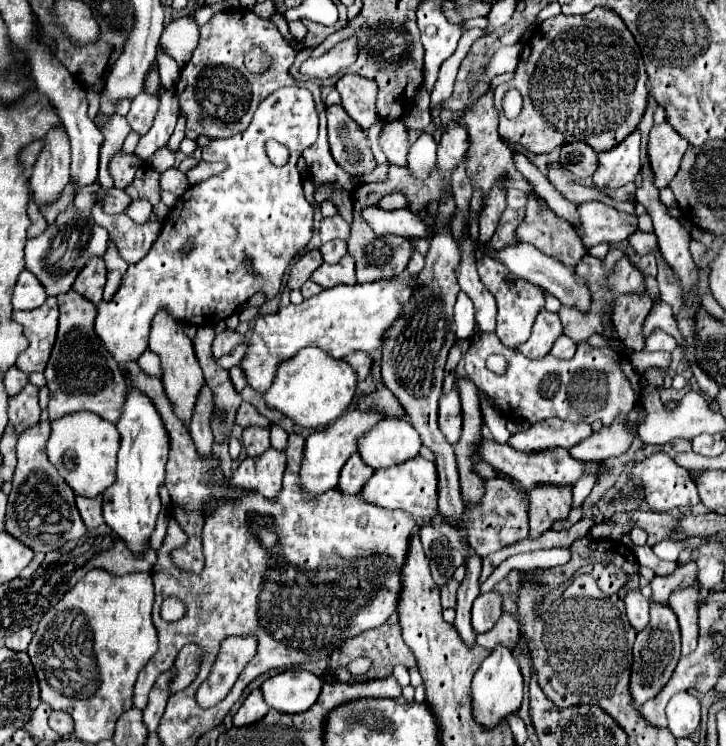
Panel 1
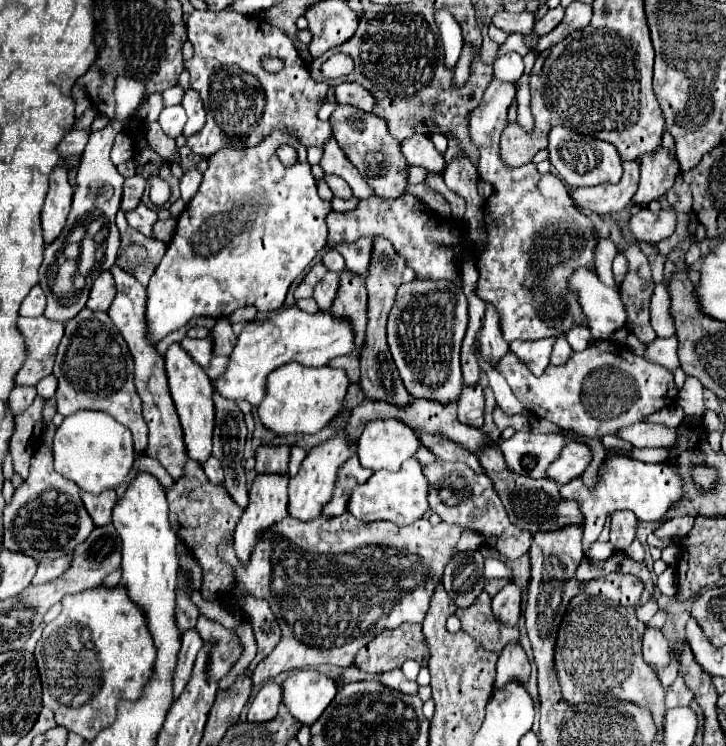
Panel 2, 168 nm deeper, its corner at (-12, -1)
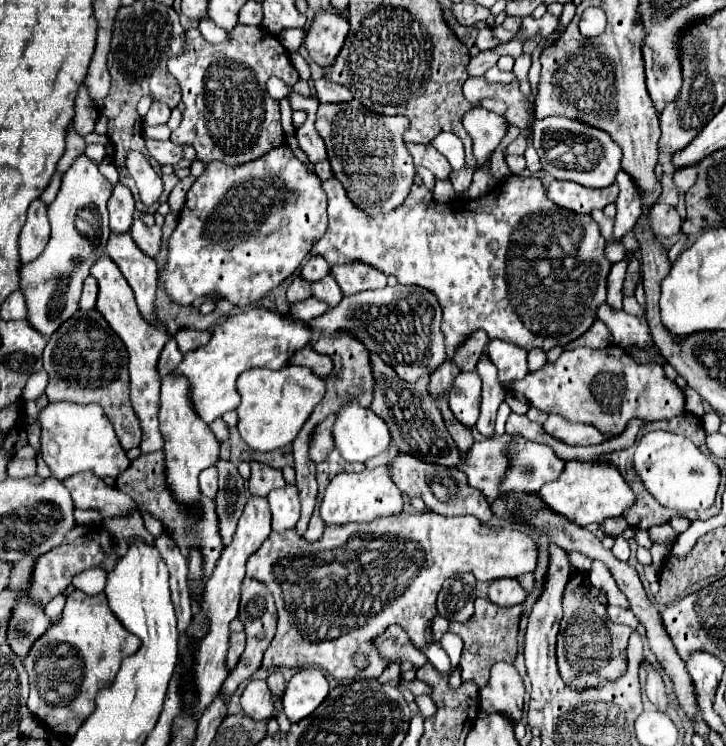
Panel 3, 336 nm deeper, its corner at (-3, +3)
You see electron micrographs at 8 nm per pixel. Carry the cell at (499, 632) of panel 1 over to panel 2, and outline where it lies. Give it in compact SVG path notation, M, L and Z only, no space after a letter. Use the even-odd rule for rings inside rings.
M508 645L498 659L494 689L502 689L512 681L520 681L522 685L526 685L528 677L530 677L530 663L524 649L520 645Z

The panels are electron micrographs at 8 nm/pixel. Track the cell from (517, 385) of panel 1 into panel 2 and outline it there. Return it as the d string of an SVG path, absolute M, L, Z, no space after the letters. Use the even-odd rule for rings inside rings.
M594 341L588 349L572 353L564 365L546 367L540 377L534 377L512 353L506 353L496 369L532 415L584 437L602 437L620 427L634 425L678 399L678 387L668 369L634 355L628 347L614 341Z

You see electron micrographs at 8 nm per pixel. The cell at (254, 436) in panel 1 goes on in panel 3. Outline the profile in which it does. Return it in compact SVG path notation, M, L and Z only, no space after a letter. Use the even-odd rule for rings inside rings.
M251 463L251 477L249 477L249 491L253 495L267 495L273 489L279 489L285 485L281 469L269 467L265 463Z

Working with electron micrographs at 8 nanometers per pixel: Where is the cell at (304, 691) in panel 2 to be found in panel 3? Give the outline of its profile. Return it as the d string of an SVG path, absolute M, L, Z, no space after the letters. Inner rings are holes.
M321 669L297 671L285 687L283 711L291 723L311 715L331 691L329 681Z

